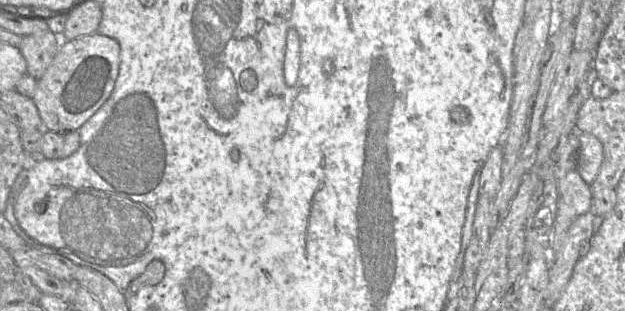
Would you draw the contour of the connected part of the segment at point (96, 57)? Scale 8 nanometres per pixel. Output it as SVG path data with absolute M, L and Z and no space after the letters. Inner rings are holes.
M95 32L62 44L49 67L41 78L37 79L37 88L32 97L44 130L78 131L110 97L119 76L119 69L120 45L114 38Z

